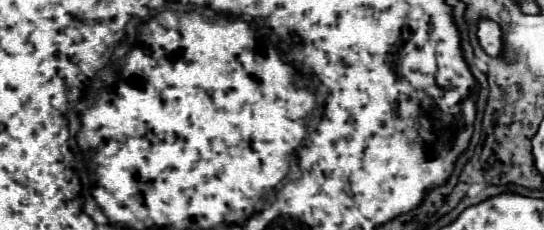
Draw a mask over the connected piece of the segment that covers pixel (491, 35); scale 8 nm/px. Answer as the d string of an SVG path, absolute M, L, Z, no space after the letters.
M480 21L478 25L478 39L482 49L490 55L490 57L502 57L504 55L504 45L502 45L502 29L498 23L494 21Z

